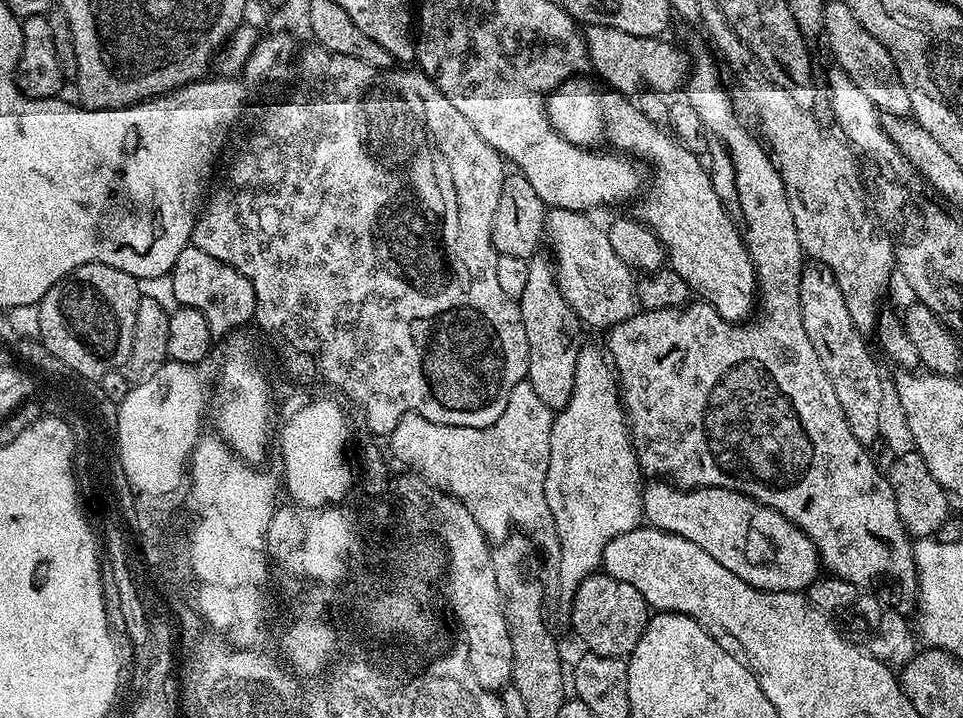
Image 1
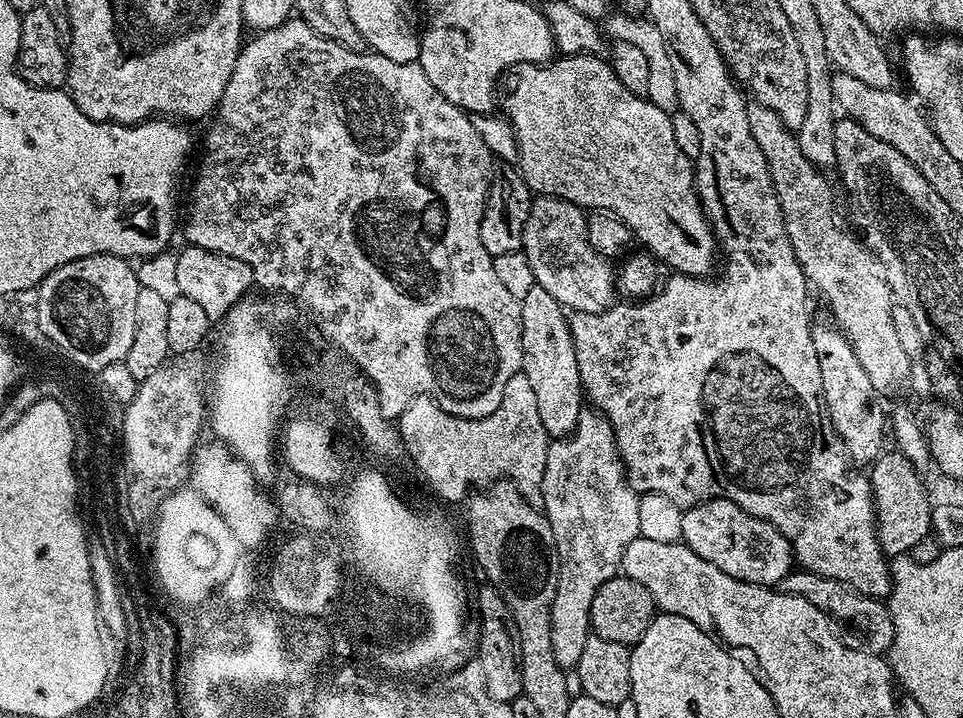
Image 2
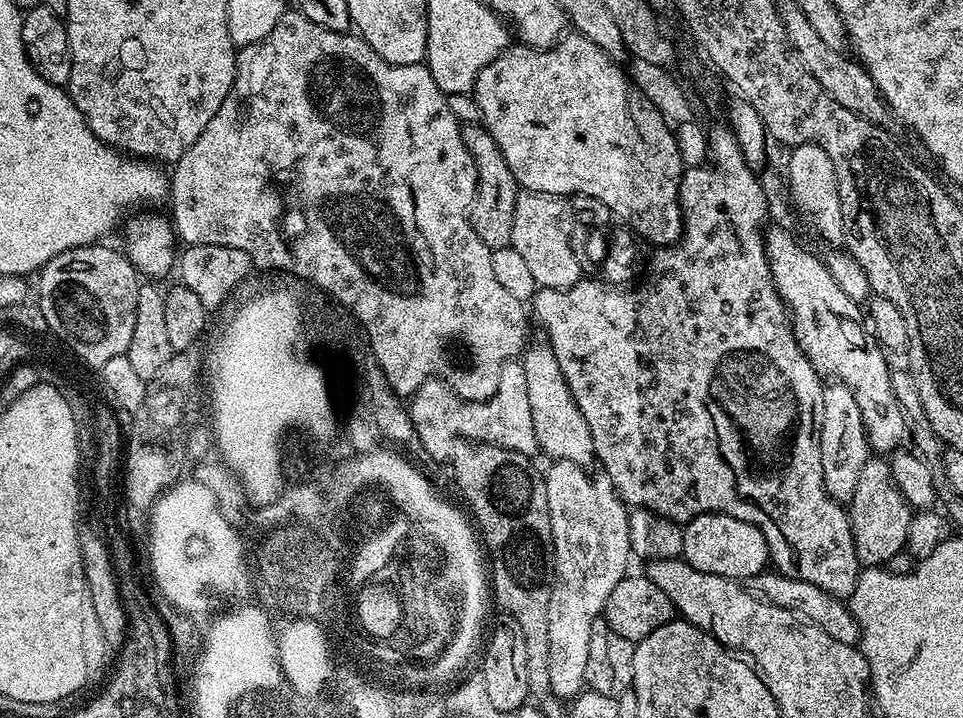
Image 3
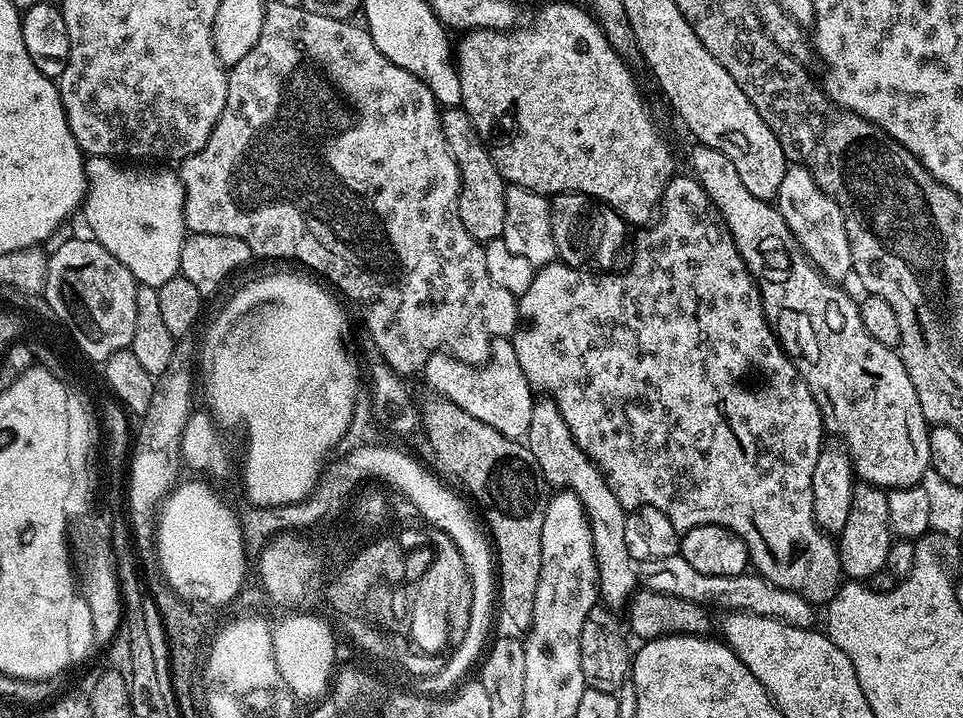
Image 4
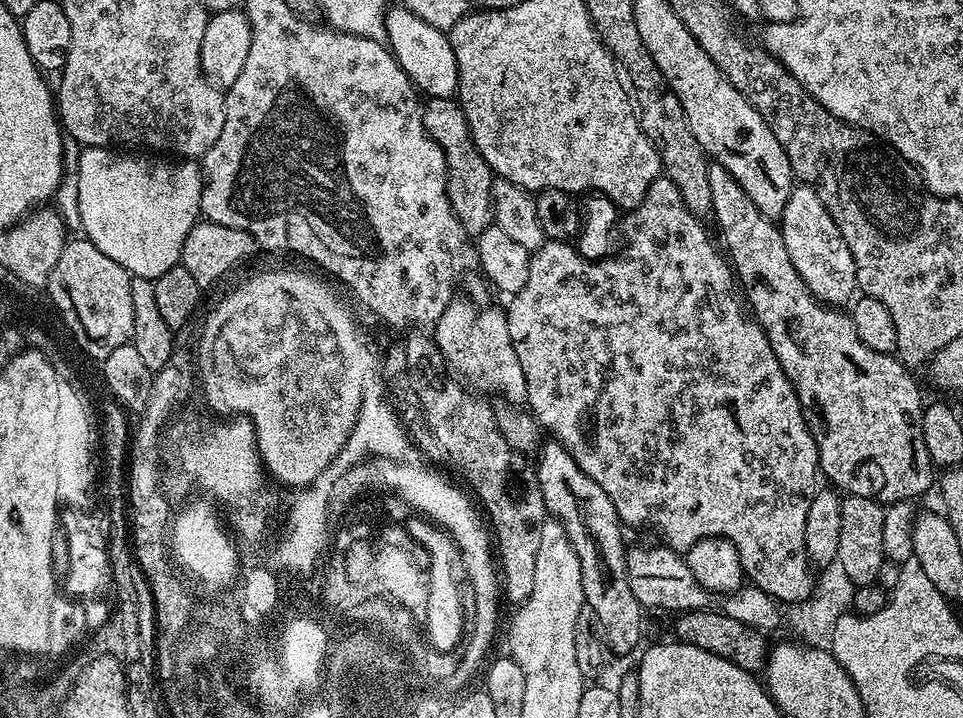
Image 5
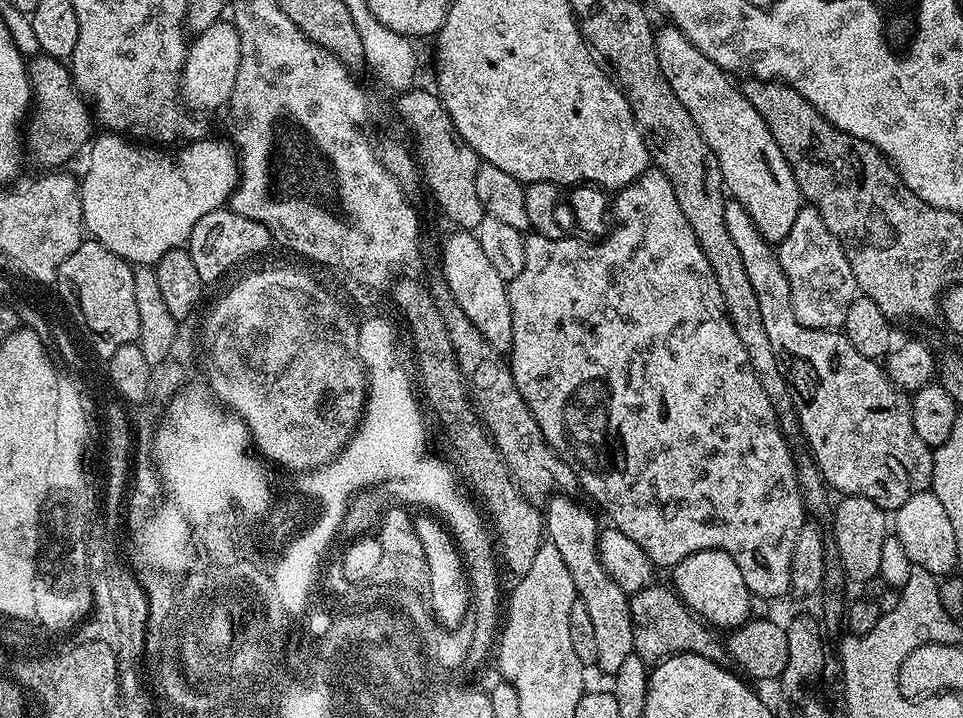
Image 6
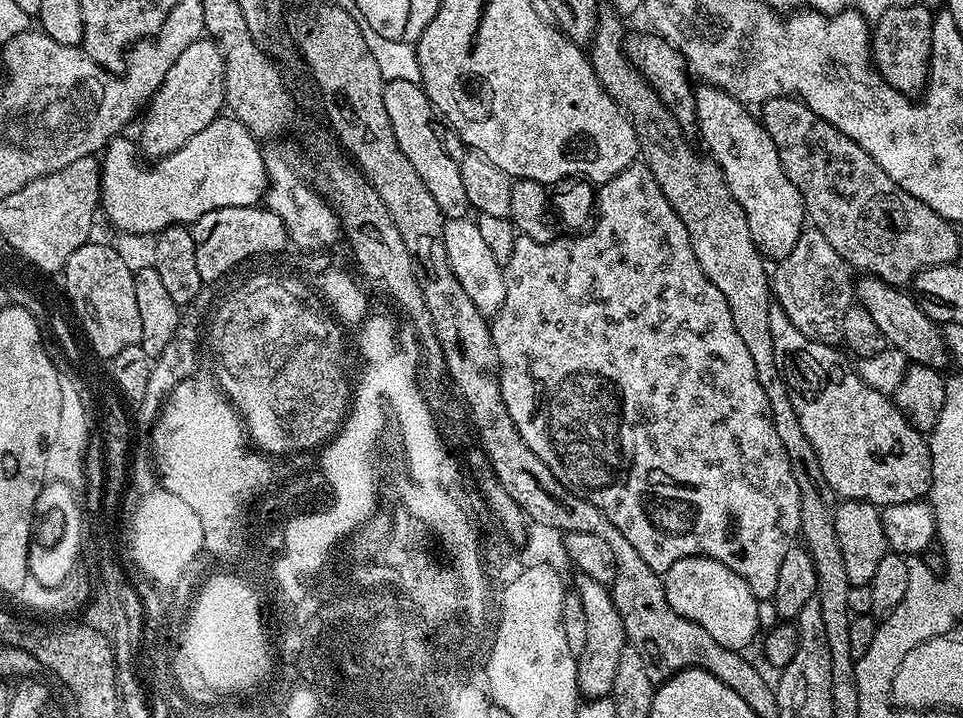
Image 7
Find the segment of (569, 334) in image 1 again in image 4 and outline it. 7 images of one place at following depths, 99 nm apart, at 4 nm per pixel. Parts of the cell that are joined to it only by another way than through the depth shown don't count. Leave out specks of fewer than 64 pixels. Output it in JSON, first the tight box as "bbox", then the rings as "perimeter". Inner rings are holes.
{"bbox":[526,398,638,609],"perimeter":[[[547,398],[533,399],[526,443],[530,454],[534,454],[534,462],[538,462],[538,470],[544,478],[545,485],[556,490],[573,492],[578,502],[582,502],[588,519],[588,529],[592,535],[600,587],[599,599],[603,607],[623,609],[638,588],[638,564],[632,560],[626,548],[627,518],[624,505],[618,502],[614,490],[610,490],[596,463],[578,446],[578,442],[574,442],[574,434],[570,434],[570,426],[566,426],[566,418],[562,418],[554,401]]]}

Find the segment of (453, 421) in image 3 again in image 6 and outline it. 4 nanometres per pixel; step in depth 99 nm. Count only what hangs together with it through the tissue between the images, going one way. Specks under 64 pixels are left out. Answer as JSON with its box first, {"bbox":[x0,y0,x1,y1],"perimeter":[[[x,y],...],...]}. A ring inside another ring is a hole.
{"bbox":[440,230,512,354],"perimeter":[[[456,230],[453,233],[453,236],[445,238],[444,249],[440,252],[441,258],[444,259],[442,279],[452,291],[452,297],[462,314],[466,314],[470,322],[474,322],[486,342],[497,348],[501,354],[507,353],[512,347],[512,315],[507,283],[486,259],[482,242],[478,242],[476,235],[468,230]]]}

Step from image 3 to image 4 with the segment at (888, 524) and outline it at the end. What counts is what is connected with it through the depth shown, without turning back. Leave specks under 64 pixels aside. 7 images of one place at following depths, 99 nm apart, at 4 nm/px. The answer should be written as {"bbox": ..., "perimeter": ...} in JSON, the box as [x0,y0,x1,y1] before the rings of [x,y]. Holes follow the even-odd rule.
{"bbox":[838,482,894,581],"perimeter":[[[863,482],[857,483],[850,502],[850,514],[846,518],[846,526],[842,526],[842,530],[838,533],[840,571],[849,581],[867,581],[876,571],[882,571],[885,568],[886,558],[892,553],[894,535],[887,496],[885,489]]]}

